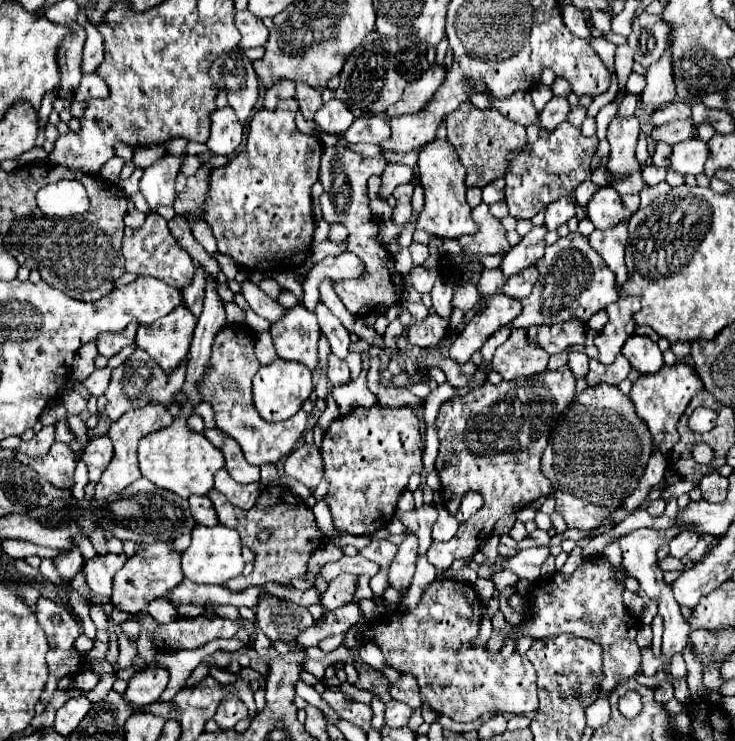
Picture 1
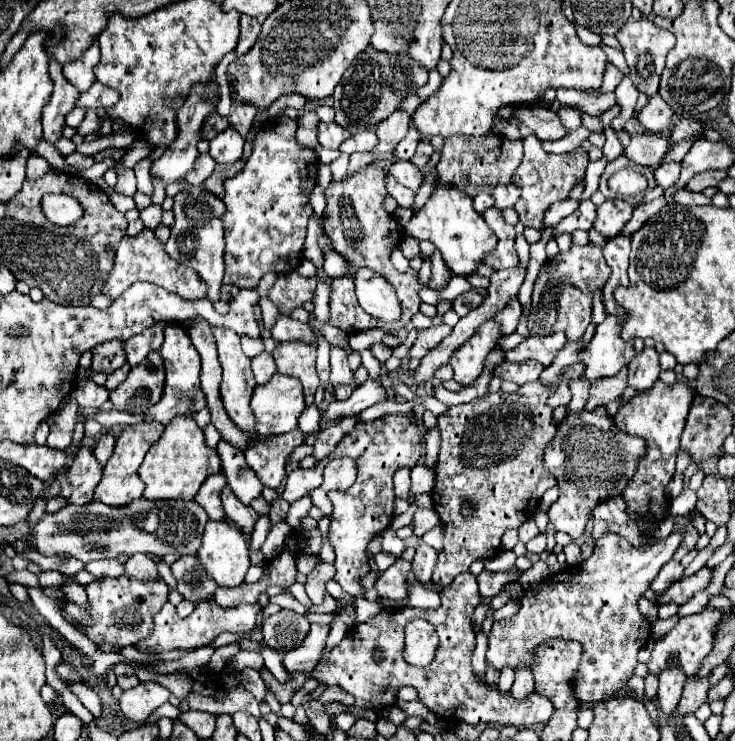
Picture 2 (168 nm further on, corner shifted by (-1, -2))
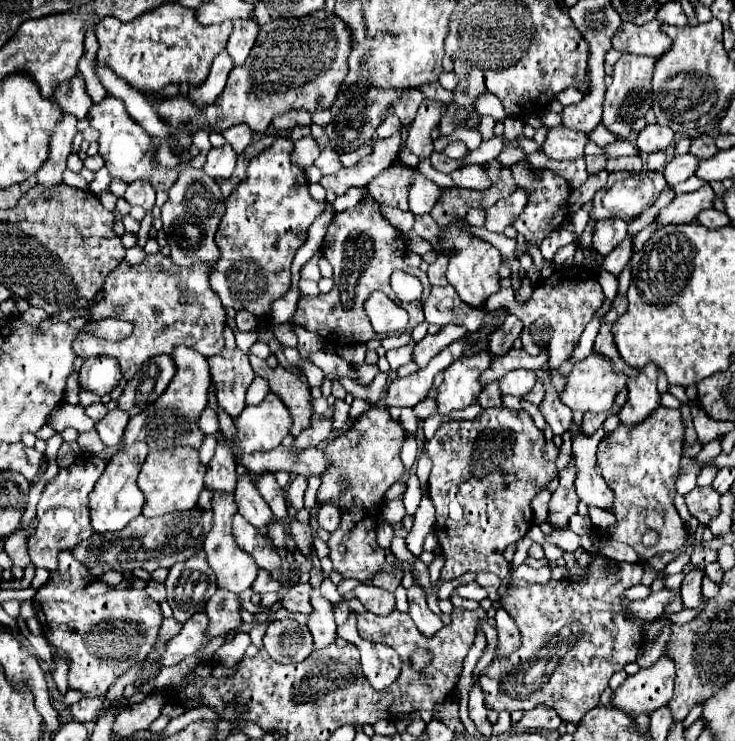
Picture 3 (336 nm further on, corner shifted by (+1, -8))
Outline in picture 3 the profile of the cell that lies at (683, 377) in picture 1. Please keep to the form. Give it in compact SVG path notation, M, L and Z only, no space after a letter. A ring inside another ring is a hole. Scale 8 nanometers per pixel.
M659 407L647 421L639 425L619 425L609 433L597 451L597 465L605 483L615 493L615 505L611 513L617 517L615 529L603 533L605 537L631 545L641 557L651 559L657 553L675 553L687 543L687 529L677 509L673 507L675 477L683 453L683 419L679 409ZM647 531L657 533L657 545L645 547L641 543Z

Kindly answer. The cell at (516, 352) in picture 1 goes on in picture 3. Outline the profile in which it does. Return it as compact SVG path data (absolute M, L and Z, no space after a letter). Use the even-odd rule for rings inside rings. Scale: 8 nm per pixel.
M515 369L515 371L509 371L503 379L499 379L499 389L501 389L503 395L523 397L525 393L531 391L535 381L537 381L537 377L535 377L533 371L529 371L529 369Z

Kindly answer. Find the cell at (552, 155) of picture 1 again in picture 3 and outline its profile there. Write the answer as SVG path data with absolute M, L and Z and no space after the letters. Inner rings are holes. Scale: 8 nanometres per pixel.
M521 159L519 163L515 163L515 165L511 167L511 171L513 171L515 183L517 183L521 189L525 189L527 195L529 195L525 209L523 209L523 213L515 219L513 227L515 227L517 233L521 233L527 241L541 245L543 237L547 237L547 233L551 233L553 229L557 229L557 227L565 221L567 211L569 211L567 199L569 199L571 187L569 187L569 183L567 183L563 177L559 177L559 173L555 173L555 171L551 171L551 169L535 169L535 167L531 167L531 165L527 163L527 159Z

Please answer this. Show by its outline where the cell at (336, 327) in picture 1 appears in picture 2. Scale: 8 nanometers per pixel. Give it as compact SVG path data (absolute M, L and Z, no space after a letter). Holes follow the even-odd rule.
M333 347L331 349L331 377L329 377L329 383L333 387L337 387L337 385L349 385L351 381L353 381L353 371L349 369L345 349Z

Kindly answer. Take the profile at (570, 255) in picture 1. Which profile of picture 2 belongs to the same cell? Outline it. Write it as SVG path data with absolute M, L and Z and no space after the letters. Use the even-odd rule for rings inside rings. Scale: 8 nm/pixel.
M573 245L569 251L559 253L555 259L547 261L541 267L539 279L531 297L529 313L529 335L545 337L557 331L563 331L567 341L579 341L591 323L591 301L595 289L601 289L609 279L609 265L603 259L601 249L595 245Z

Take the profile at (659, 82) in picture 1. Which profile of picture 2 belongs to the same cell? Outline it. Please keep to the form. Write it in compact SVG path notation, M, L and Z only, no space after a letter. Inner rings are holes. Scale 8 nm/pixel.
M659 93L649 95L647 107L639 113L639 123L651 133L665 133L673 123L671 107L661 99Z

